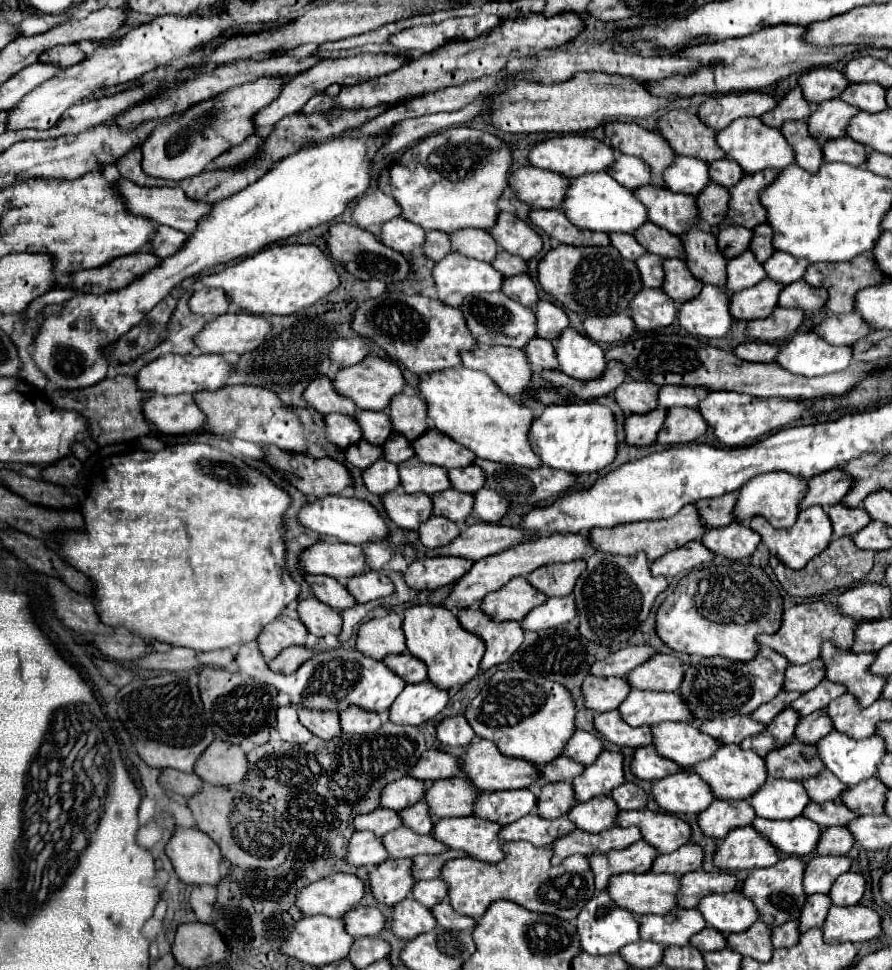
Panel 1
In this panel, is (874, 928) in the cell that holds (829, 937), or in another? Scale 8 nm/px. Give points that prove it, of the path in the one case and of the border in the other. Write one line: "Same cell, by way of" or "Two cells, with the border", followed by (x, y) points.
Same cell, by way of (838, 930), (850, 934)

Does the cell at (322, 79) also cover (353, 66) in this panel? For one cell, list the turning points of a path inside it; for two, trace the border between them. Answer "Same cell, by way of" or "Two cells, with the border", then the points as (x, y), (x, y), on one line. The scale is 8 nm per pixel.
Same cell, by way of (338, 73)

